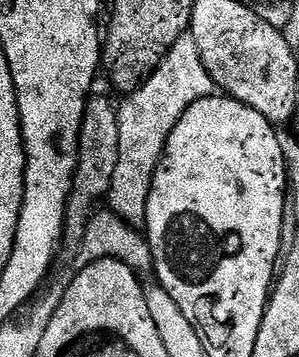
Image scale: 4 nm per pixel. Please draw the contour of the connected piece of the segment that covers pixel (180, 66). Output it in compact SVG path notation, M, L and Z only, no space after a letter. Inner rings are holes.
M191 32L183 33L170 47L166 59L133 93L119 102L116 118L118 119L118 163L114 167L114 179L106 194L107 208L133 227L144 225L146 219L146 199L150 199L150 187L154 183L154 171L160 166L170 131L178 127L178 119L198 99L206 99L217 92L217 87L210 79L194 43Z

